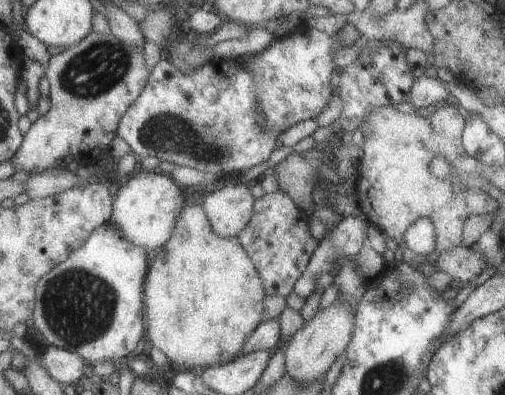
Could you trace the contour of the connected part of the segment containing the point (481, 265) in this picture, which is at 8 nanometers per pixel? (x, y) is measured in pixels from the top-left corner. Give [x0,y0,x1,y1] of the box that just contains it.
[436,245,487,284]

